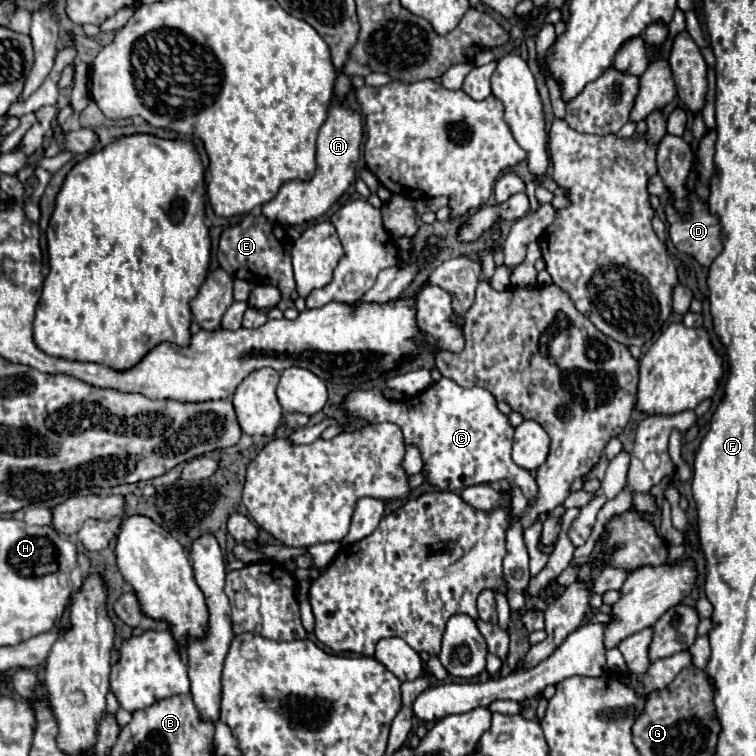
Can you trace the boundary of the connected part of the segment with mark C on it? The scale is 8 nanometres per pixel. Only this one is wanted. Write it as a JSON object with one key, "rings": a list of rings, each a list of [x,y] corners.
{"rings":[[[442,378],[440,382],[434,382],[430,388],[426,388],[424,392],[404,398],[404,400],[390,400],[382,394],[380,388],[372,388],[372,390],[354,390],[348,392],[346,398],[342,400],[342,410],[354,418],[362,418],[368,424],[382,424],[382,422],[392,422],[402,430],[404,436],[404,444],[406,446],[416,446],[420,450],[424,468],[422,474],[426,478],[426,484],[436,486],[440,490],[460,490],[466,488],[468,484],[492,484],[498,482],[502,478],[508,478],[510,482],[514,482],[526,496],[528,504],[536,502],[536,494],[538,494],[538,484],[534,480],[534,476],[516,466],[512,462],[512,434],[514,428],[508,422],[508,416],[502,414],[496,408],[496,398],[484,390],[484,388],[460,388],[454,380],[450,378]]]}

